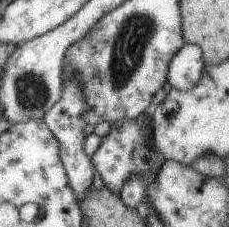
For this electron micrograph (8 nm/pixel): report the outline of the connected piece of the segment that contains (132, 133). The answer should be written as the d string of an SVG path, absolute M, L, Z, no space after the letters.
M140 114L130 121L120 121L110 124L110 130L107 135L101 137L98 149L89 157L93 168L100 175L103 185L113 194L118 194L123 183L134 173L140 173L142 179L147 180L150 174L155 174L165 159L148 146L147 136L149 127L145 124L145 117Z

